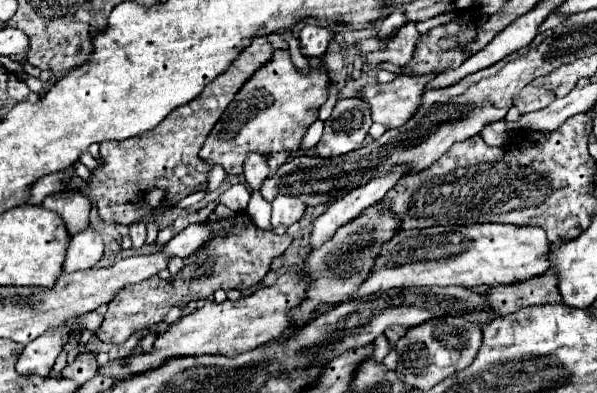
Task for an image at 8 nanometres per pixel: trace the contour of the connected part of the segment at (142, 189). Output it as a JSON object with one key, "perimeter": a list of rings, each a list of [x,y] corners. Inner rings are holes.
{"perimeter":[[[252,42],[230,64],[228,72],[216,76],[216,80],[212,80],[212,84],[208,84],[208,88],[204,88],[204,92],[196,96],[192,104],[174,108],[152,132],[144,132],[120,142],[108,140],[100,144],[100,164],[90,172],[88,194],[96,202],[98,216],[104,224],[118,222],[130,226],[144,218],[156,220],[164,216],[166,202],[178,202],[188,194],[208,190],[208,172],[212,170],[212,164],[200,160],[198,152],[226,106],[234,100],[234,94],[240,90],[244,80],[248,80],[256,68],[270,60],[272,50],[274,48],[270,42]],[[154,188],[164,192],[164,200],[158,208],[150,208],[146,202],[146,194]]]}

